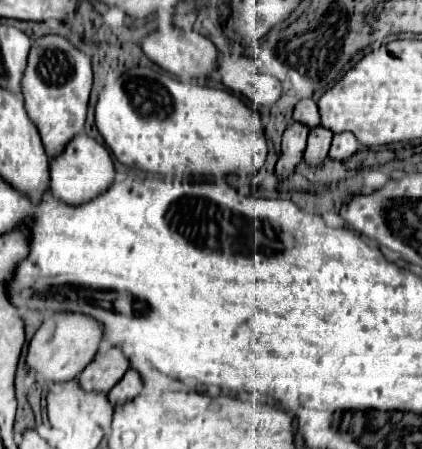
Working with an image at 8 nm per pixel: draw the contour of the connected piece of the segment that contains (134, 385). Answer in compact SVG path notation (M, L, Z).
M129 369L123 379L109 391L109 401L113 405L117 403L123 403L123 401L129 401L133 399L135 395L139 395L139 391L143 389L143 381L139 377L139 373L135 369Z

